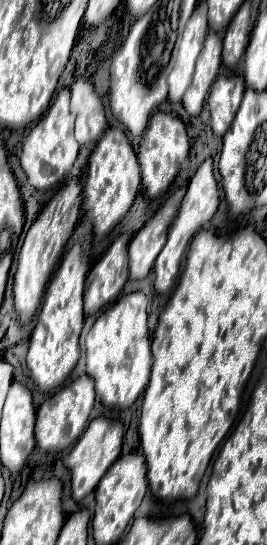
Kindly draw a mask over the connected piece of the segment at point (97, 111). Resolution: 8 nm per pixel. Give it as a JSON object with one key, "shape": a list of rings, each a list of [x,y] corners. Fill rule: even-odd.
{"shape":[[[77,76],[75,84],[71,86],[71,112],[77,116],[75,122],[75,138],[81,146],[91,146],[99,140],[99,136],[107,128],[105,110],[101,98],[95,94],[93,84]]]}

